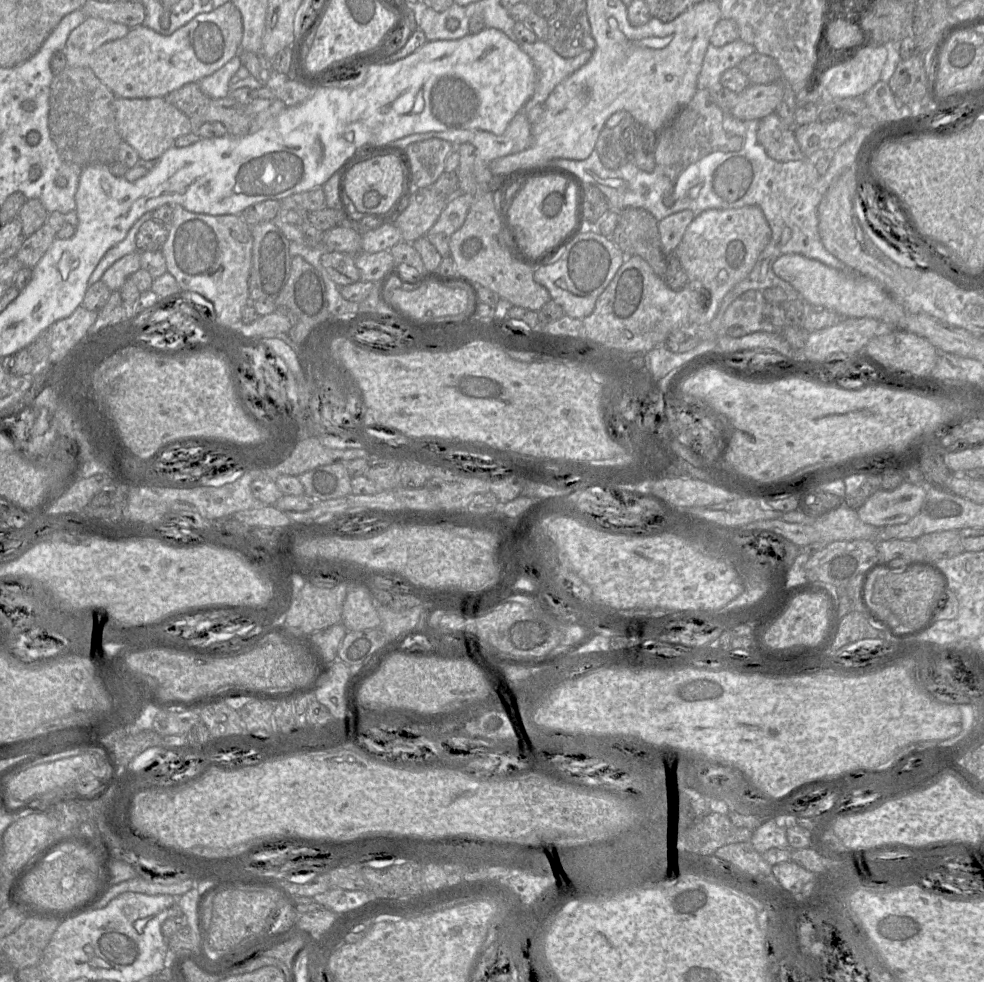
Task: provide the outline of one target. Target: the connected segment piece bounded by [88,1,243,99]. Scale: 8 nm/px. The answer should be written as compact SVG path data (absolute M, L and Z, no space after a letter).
M227 2L211 12L195 16L169 36L140 25L128 34L103 44L90 56L88 67L116 97L165 98L189 83L198 83L223 67L241 51L242 16Z

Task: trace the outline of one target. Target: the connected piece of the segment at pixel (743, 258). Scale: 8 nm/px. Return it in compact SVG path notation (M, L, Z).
M756 205L708 209L695 216L674 251L692 285L703 287L706 293L689 309L690 325L697 328L709 325L724 296L752 271L771 236L763 211Z

